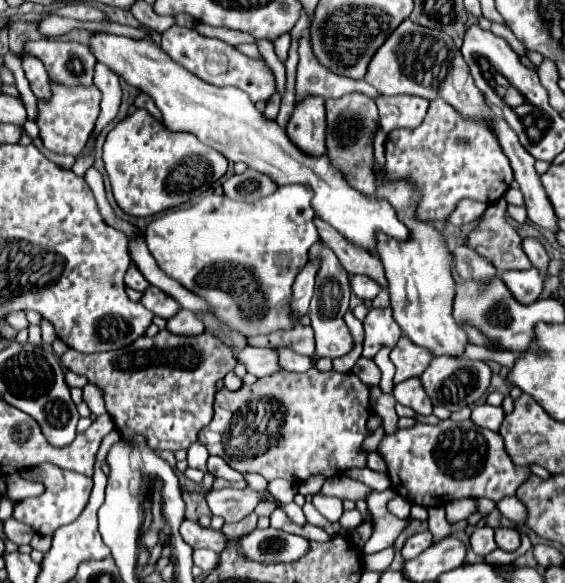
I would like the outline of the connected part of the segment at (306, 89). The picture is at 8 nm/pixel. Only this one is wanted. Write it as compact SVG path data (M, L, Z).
M306 35L298 39L298 55L300 55L300 63L298 63L298 79L296 79L296 101L302 95L322 95L324 99L330 99L330 97L340 97L348 91L360 91L374 99L380 96L370 83L352 81L334 75L332 71L326 71L326 67L322 67L318 59L314 59Z

